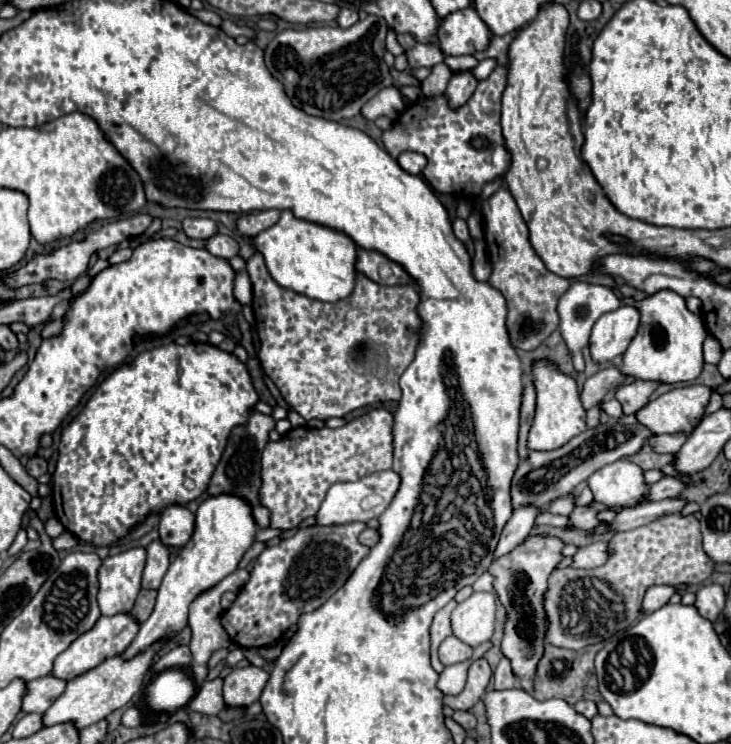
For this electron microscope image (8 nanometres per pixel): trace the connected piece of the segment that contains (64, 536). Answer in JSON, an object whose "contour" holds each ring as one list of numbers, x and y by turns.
{"contour":[[65,530,59,537,52,540,52,545,58,551,72,549,77,545,77,538]]}

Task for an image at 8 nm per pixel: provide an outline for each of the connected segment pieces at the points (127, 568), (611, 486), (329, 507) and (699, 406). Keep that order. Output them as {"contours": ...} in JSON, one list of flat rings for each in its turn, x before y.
{"contours":[[[133,547,117,555,109,555,99,569,99,609,103,615,131,611,141,589,141,575,147,551]],[[629,459,619,461,619,469,599,469,589,479,595,501,605,505,635,507,647,493,643,471]],[[395,471,371,473,353,483,335,483,331,485,327,497,323,499,323,505,317,513,317,525,343,525,343,523,369,521,373,517,379,517,395,497,397,489,399,489,399,475]],[[689,385,675,387,641,407,635,417,653,433,691,433,709,403,711,387]]]}

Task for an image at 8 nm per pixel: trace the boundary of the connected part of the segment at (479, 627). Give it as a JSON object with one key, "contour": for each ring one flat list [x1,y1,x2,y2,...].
{"contour":[[473,593,451,615,453,635,471,647,489,641,495,629,495,611,497,603,493,593]]}

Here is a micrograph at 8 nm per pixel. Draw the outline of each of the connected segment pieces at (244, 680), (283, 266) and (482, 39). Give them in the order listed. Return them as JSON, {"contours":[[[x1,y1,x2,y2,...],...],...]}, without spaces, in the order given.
{"contours":[[[233,667,223,679,223,699,229,707,249,707,259,701,261,691,269,679,269,673,261,667]],[[283,211,281,219,251,239,255,251,265,257,269,275,285,289,319,301,341,301,351,295,355,285,355,243,345,233,297,219]],[[467,7,447,15,439,27,439,47,445,55,473,55,485,51,491,43,491,31,477,15,475,7]]]}

